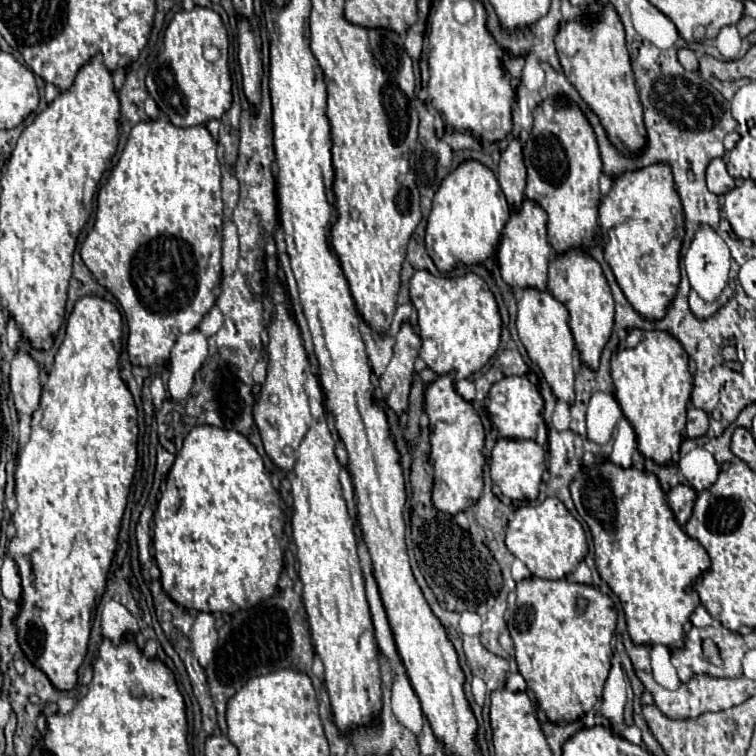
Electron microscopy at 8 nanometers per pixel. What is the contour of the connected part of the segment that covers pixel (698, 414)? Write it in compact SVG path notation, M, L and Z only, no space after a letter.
M690 406L688 408L688 424L686 424L686 436L688 438L698 438L706 434L708 430L708 416L700 408Z

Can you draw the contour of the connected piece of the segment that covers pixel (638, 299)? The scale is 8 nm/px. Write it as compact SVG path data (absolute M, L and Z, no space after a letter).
M652 164L616 176L612 190L600 202L600 236L604 246L604 258L610 264L618 286L622 288L634 310L650 320L662 318L680 282L680 246L684 238L684 212L668 164Z

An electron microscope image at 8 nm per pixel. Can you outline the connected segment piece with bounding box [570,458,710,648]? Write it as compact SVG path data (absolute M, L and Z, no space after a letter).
M600 458L596 464L580 468L570 484L570 492L580 518L588 524L592 532L596 568L600 572L600 578L612 588L614 594L618 594L626 614L628 634L634 644L664 644L668 648L682 646L690 614L700 604L694 584L696 578L710 568L710 558L706 556L702 544L690 538L686 530L676 522L658 478L652 472L638 470L634 466L622 468L608 458Z

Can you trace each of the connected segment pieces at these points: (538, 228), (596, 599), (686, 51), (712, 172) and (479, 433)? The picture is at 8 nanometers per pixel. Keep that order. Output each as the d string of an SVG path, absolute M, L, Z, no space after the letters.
M524 200L520 210L512 212L508 222L504 224L500 248L498 248L498 262L500 262L500 274L506 284L512 288L546 288L546 272L548 262L552 256L552 246L546 238L546 212L534 200Z
M538 576L518 582L516 596L516 614L508 620L508 630L514 640L518 670L550 722L578 720L598 702L610 672L612 634L616 628L616 610L612 600L590 584L572 582L568 578L552 582Z
M680 48L678 50L678 60L686 70L698 70L698 58L694 54L694 50L690 48Z
M714 158L708 164L706 182L708 182L708 190L714 194L726 194L728 190L734 188L734 178L726 172L726 164L720 158Z
M454 372L440 376L426 388L426 414L430 418L430 458L434 466L432 502L440 512L460 512L472 506L482 494L484 474L484 428L472 402L466 402L454 384Z

